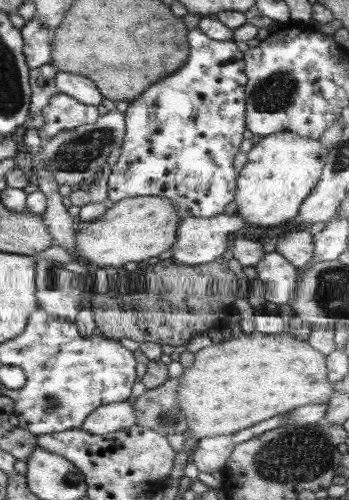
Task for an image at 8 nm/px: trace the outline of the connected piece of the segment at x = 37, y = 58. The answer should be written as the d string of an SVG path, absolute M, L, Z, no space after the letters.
M37 18L27 20L21 28L25 39L24 53L27 65L38 68L51 60L52 35L46 26Z

